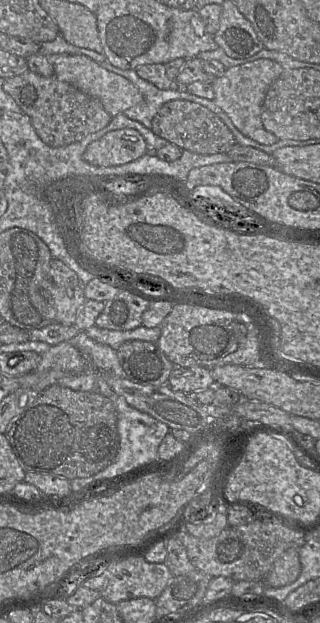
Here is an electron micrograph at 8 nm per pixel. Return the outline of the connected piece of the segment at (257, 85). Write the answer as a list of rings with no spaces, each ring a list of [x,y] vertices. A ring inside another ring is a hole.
[[[258,59],[230,67],[223,75],[216,77],[212,82],[216,105],[230,117],[241,133],[263,145],[272,145],[278,141],[278,138],[273,133],[264,128],[261,114],[268,89],[284,70],[282,65],[274,60]]]

